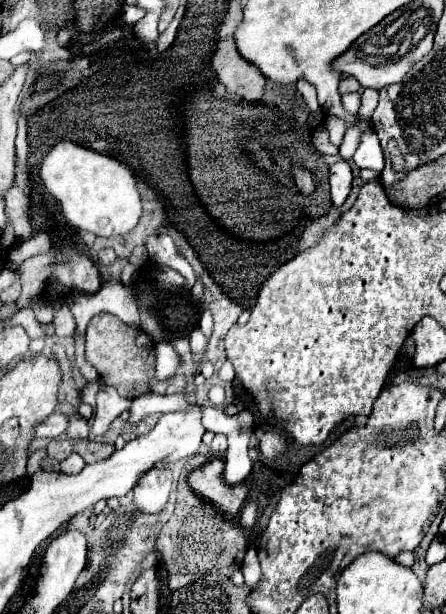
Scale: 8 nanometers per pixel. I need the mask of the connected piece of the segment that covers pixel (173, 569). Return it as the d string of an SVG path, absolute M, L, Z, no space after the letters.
M182 475L176 493L176 511L172 519L162 527L156 541L156 553L168 573L170 591L176 591L210 573L230 577L234 571L240 569L246 549L250 545L244 529L226 521L210 503L204 503L190 489Z

